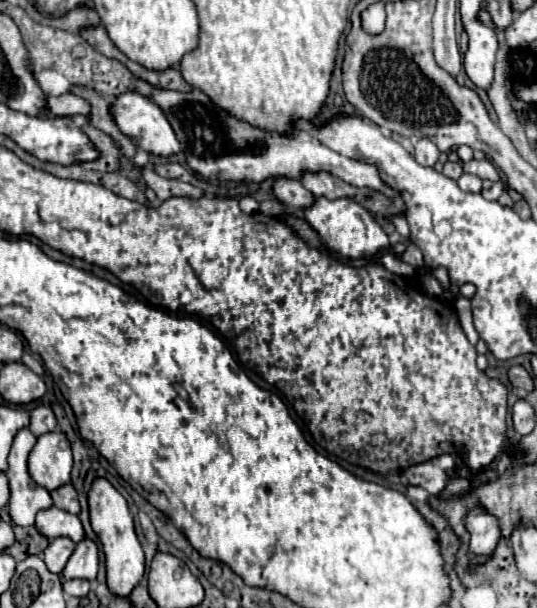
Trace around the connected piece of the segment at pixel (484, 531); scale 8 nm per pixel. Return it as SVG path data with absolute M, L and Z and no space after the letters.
M477 507L467 515L465 525L471 533L471 543L469 543L471 553L485 555L485 557L491 555L499 537L501 537L497 519L493 515L489 515L485 509Z

